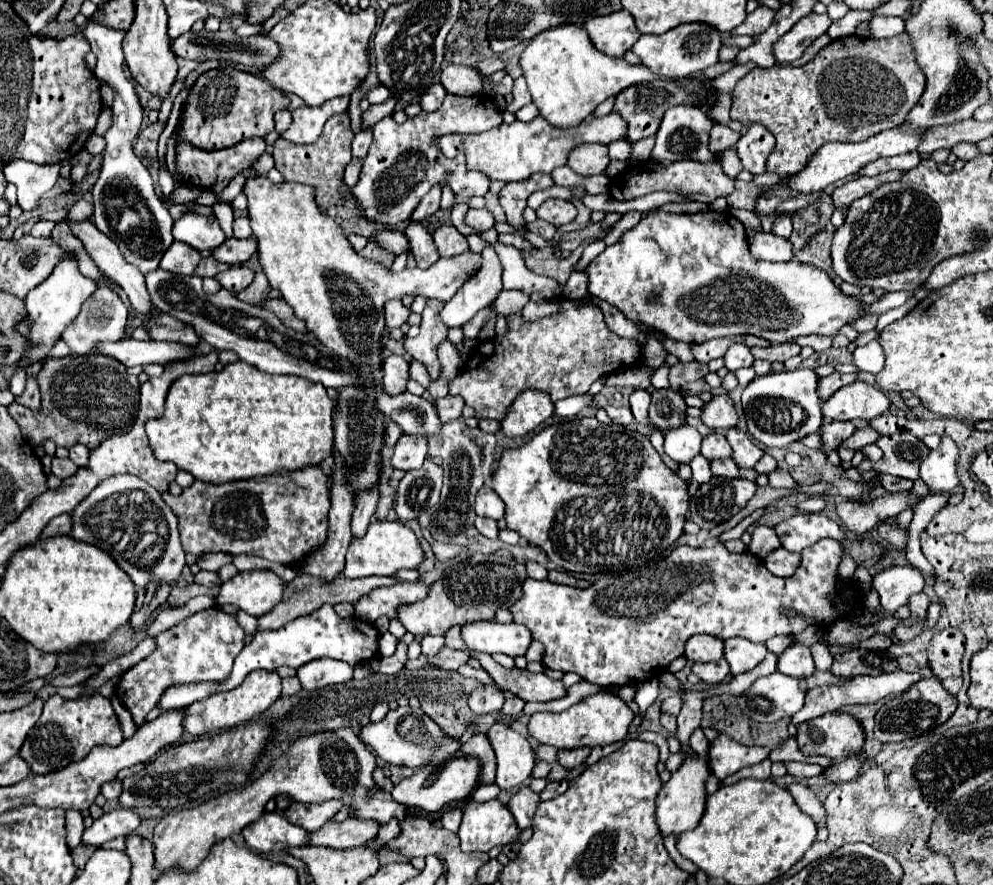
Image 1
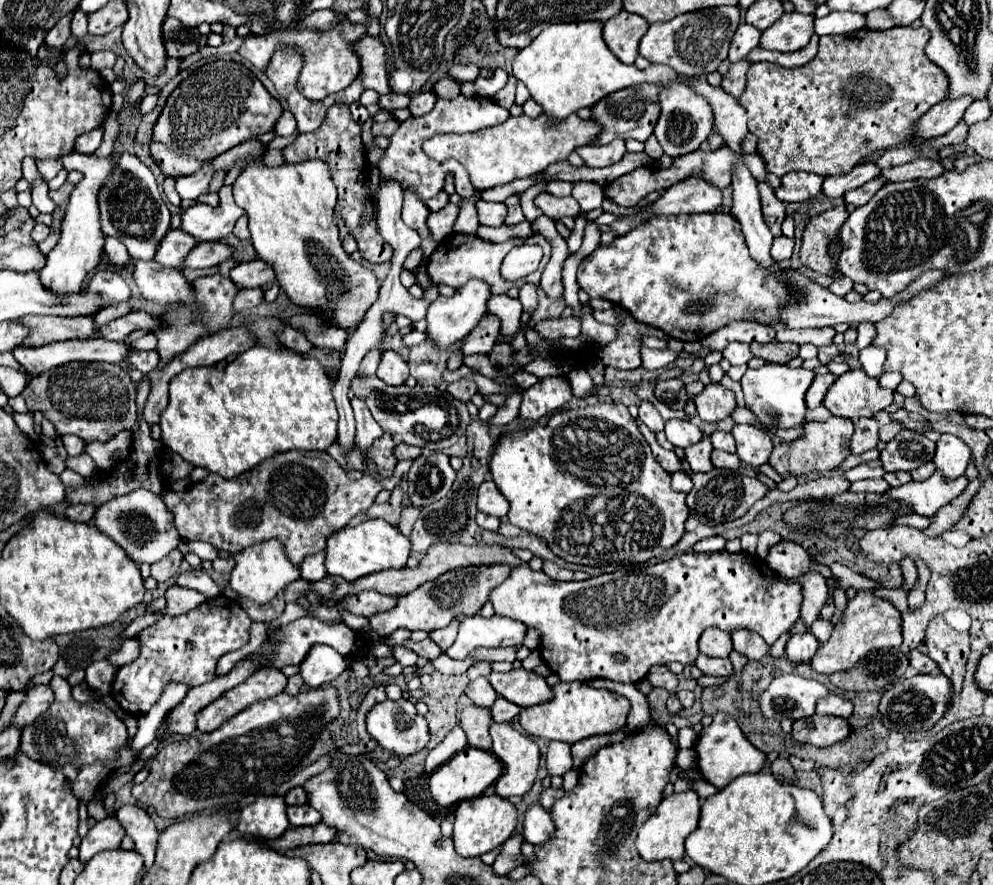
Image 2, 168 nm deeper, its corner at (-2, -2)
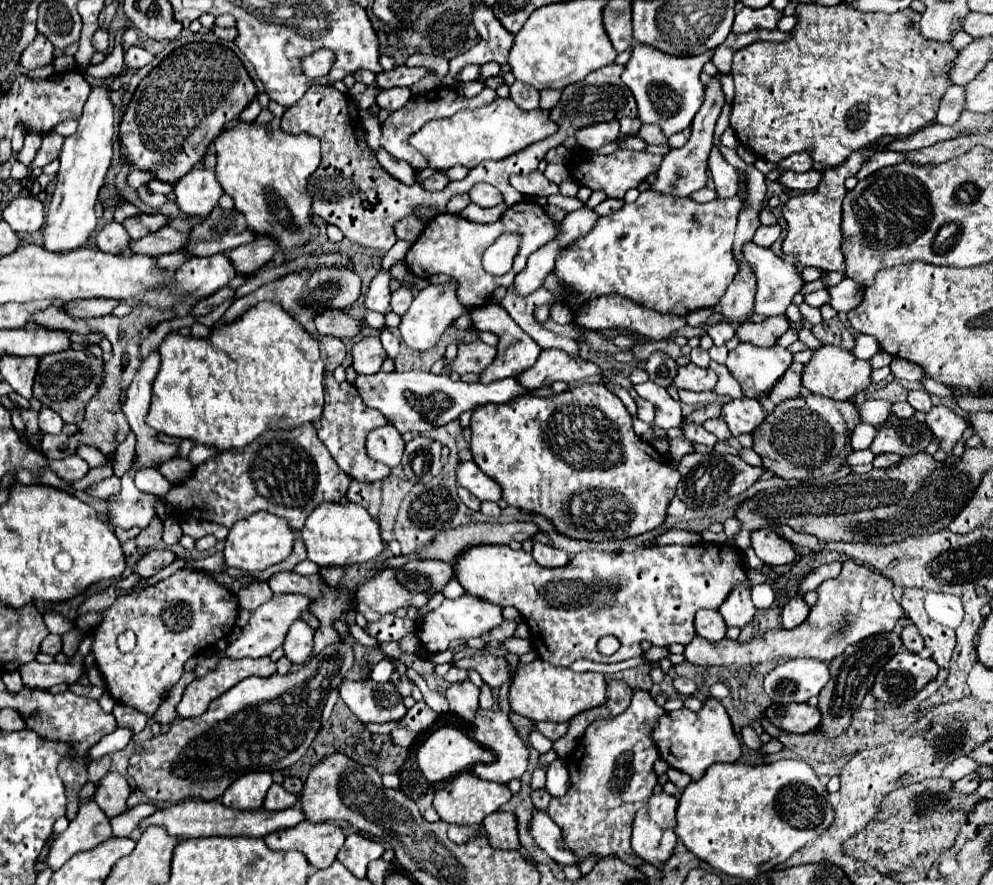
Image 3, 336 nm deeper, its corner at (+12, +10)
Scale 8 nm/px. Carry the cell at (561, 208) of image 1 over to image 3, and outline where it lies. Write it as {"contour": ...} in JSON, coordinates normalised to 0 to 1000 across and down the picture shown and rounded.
{"contour":[[[536,193],[534,198],[518,198],[514,202],[514,209],[526,220],[534,220],[534,223],[554,223],[564,218],[562,209],[554,207],[544,193]]]}

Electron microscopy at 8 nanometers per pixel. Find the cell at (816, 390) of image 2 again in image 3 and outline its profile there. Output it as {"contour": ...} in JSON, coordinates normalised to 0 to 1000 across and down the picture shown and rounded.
{"contour":[[[798,410],[796,419],[792,419],[792,424],[788,424],[788,431],[783,431],[783,437],[775,442],[775,453],[779,458],[785,458],[788,453],[804,449],[808,440],[808,421],[810,421],[810,410]]]}

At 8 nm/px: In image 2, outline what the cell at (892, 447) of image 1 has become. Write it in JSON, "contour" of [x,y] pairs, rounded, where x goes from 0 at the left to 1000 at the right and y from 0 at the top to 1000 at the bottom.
{"contour":[[[910,485],[898,498],[892,501],[892,507],[886,512],[890,532],[918,532],[926,525],[941,519],[943,501],[933,496],[931,489]]]}

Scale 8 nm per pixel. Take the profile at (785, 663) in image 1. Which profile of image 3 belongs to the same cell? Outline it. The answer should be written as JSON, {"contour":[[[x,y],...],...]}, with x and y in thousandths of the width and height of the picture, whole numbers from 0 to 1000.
{"contour":[[[798,675],[790,686],[788,686],[788,708],[790,711],[800,711],[804,706],[808,706],[814,699],[814,684],[810,681],[808,675]]]}

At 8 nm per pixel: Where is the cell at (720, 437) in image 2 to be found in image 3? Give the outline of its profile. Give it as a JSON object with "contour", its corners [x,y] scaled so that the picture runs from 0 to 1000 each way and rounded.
{"contour":[[[727,471],[711,473],[711,476],[709,476],[709,485],[715,487],[715,489],[719,489],[719,492],[723,494],[723,498],[731,498],[731,496],[735,496],[735,487],[733,487],[733,482],[731,482],[731,478],[729,478]]]}

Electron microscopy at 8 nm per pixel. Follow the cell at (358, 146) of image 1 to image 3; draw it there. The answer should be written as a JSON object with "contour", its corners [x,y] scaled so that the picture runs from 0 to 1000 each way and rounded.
{"contour":[[[397,98],[393,103],[383,103],[379,107],[379,116],[383,119],[383,123],[389,123],[389,125],[397,128],[403,121],[407,121],[413,110],[415,110],[413,98]]]}

